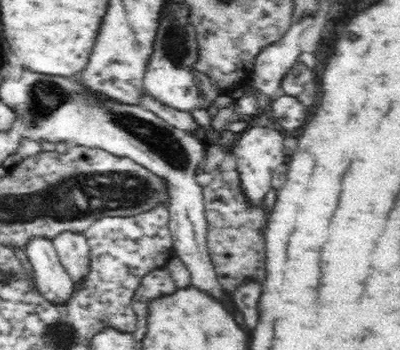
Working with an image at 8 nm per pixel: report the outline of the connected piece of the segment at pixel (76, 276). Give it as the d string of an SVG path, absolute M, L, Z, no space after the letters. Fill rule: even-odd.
M63 232L52 239L53 247L59 256L60 263L66 270L77 290L80 289L80 285L84 284L86 277L91 273L91 252L87 238L83 233Z

